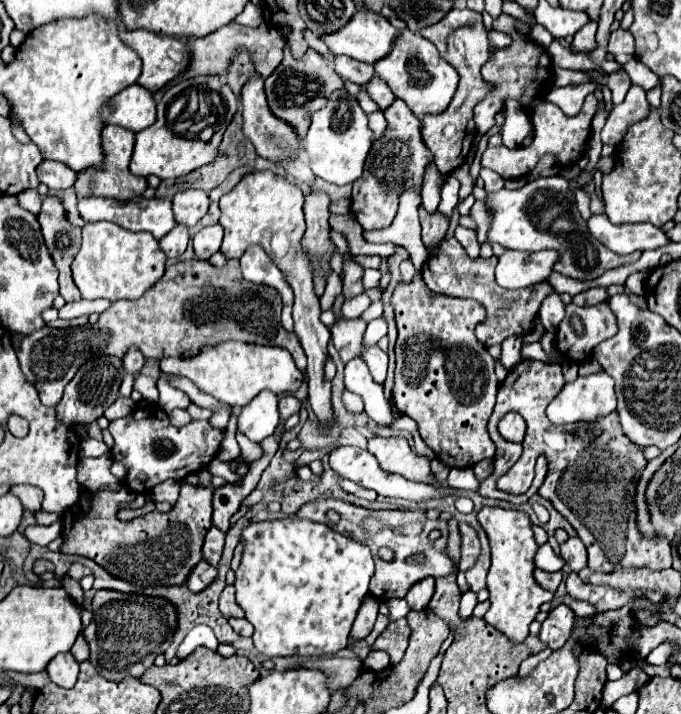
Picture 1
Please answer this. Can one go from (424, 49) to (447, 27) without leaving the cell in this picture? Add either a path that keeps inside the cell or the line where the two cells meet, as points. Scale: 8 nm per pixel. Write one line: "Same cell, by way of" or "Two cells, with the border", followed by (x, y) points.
Two cells, with the border (419, 33), (424, 38), (430, 40), (430, 42), (433, 42), (440, 56), (458, 71), (459, 84), (453, 96)

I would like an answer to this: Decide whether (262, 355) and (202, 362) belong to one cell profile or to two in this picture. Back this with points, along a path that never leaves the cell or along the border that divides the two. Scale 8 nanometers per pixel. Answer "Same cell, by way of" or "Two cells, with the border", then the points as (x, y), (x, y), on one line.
Same cell, by way of (233, 362)

